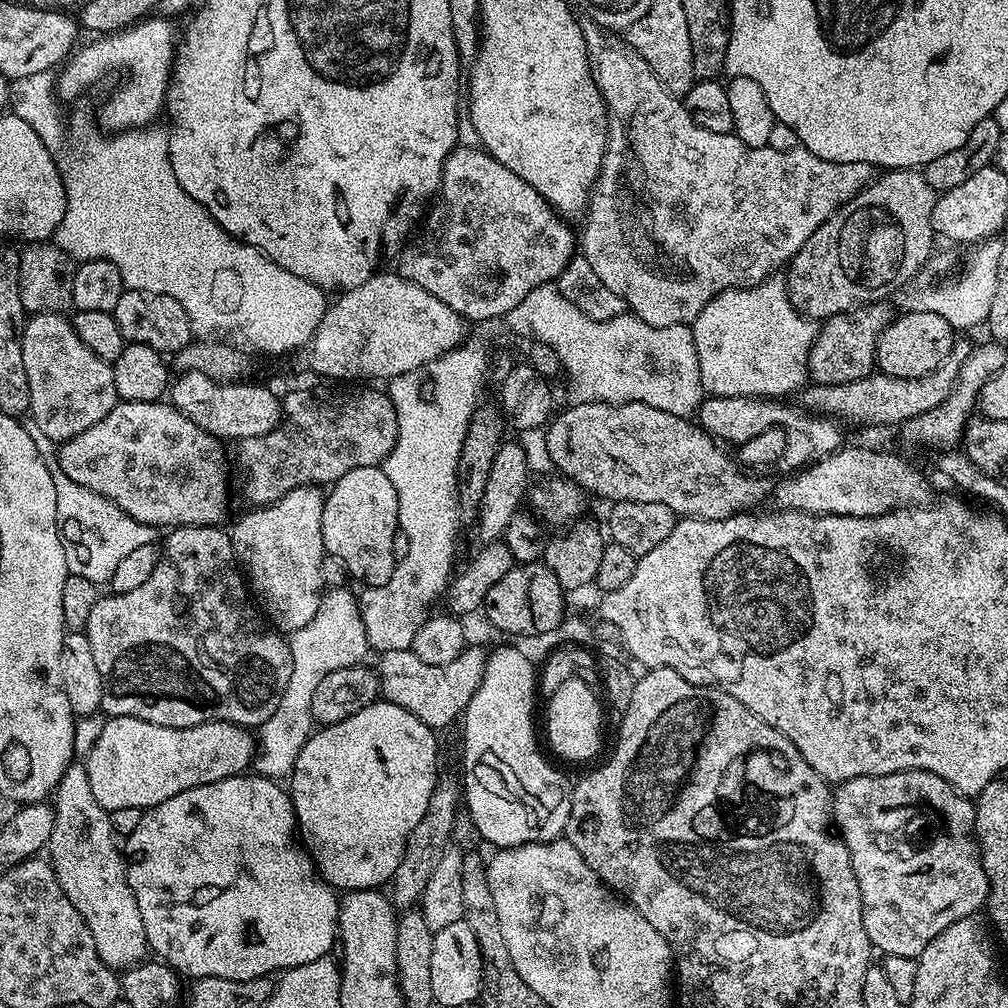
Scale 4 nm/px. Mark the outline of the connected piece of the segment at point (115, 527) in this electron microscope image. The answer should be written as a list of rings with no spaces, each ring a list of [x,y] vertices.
[[[28,418],[23,421],[26,434],[30,434],[34,446],[38,446],[38,454],[42,462],[54,478],[54,494],[56,495],[56,525],[60,527],[62,550],[66,554],[66,566],[73,576],[81,576],[93,582],[111,581],[114,570],[126,554],[131,554],[138,546],[153,543],[153,525],[143,524],[130,514],[122,511],[114,502],[100,496],[94,490],[66,478],[60,471],[57,445],[38,427],[38,422]]]

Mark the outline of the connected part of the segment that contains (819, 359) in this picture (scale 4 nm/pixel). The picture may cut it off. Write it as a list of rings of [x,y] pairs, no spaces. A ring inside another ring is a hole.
[[[887,303],[862,304],[848,312],[823,321],[816,340],[808,351],[808,374],[818,384],[845,384],[873,375],[876,368],[876,344],[894,319]]]

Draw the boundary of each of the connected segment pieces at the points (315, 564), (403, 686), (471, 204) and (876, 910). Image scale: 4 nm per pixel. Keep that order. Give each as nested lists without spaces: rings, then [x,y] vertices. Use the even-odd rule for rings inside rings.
[[[316,486],[295,488],[272,504],[248,510],[252,512],[230,528],[236,559],[250,581],[251,591],[264,599],[263,607],[266,612],[268,607],[271,623],[288,634],[297,632],[318,614],[325,587],[320,577],[326,555],[322,538],[324,497]]]
[[[472,646],[465,647],[464,653],[446,666],[430,666],[430,662],[422,662],[422,658],[418,658],[418,654],[411,650],[381,652],[378,659],[383,699],[387,703],[396,704],[402,710],[410,710],[410,714],[426,722],[428,728],[441,730],[440,728],[454,723],[455,720],[457,723],[468,709],[468,703],[474,698],[484,677],[486,652]]]
[[[457,146],[446,158],[444,173],[440,175],[440,191],[423,217],[420,237],[418,232],[403,249],[398,272],[404,279],[434,294],[434,298],[446,302],[446,306],[465,321],[492,320],[495,316],[504,318],[523,302],[530,290],[559,281],[562,270],[571,262],[578,248],[578,236],[563,222],[556,209],[534,190],[534,186],[506,170],[502,162],[489,156],[481,147]]]
[[[916,768],[885,776],[859,776],[835,785],[831,797],[831,815],[850,854],[862,900],[862,922],[873,946],[897,940],[899,955],[917,957],[946,926],[979,913],[987,905],[988,879],[976,843],[975,803],[942,778]]]

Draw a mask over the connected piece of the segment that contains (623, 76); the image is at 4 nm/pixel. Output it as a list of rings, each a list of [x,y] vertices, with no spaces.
[[[584,16],[579,21],[583,40],[587,46],[592,80],[599,89],[600,96],[604,99],[604,109],[608,112],[608,148],[612,150],[616,148],[617,152],[616,160],[605,159],[604,167],[600,169],[600,176],[596,179],[596,186],[590,193],[584,236],[582,232],[582,255],[590,262],[590,266],[594,266],[594,274],[602,278],[602,283],[610,290],[614,290],[618,298],[624,300],[625,309],[642,322],[659,328],[675,324],[691,325],[715,296],[720,296],[729,288],[746,288],[753,284],[764,283],[775,273],[772,272],[775,268],[783,269],[795,258],[798,250],[802,250],[806,238],[810,238],[810,234],[814,234],[814,230],[818,230],[822,222],[829,220],[848,200],[853,200],[863,188],[872,183],[874,168],[866,162],[823,160],[803,146],[785,152],[769,147],[747,148],[734,134],[714,134],[710,130],[702,130],[702,126],[692,121],[683,103],[660,85],[650,66],[646,65],[645,60],[636,51],[627,45],[616,46],[605,40],[607,33],[592,19]]]

